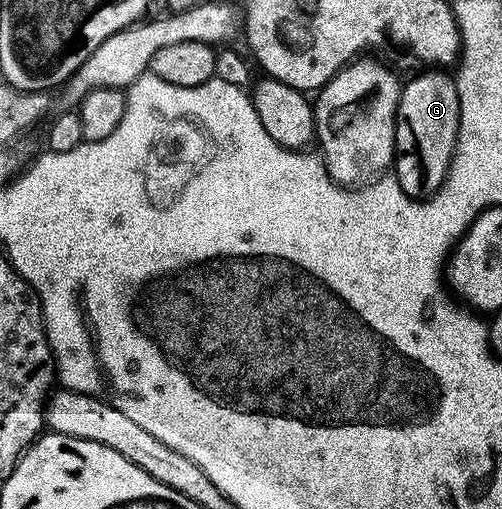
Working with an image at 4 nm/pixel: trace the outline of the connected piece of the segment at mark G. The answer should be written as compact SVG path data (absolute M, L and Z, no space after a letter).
M425 69L422 75L406 82L401 91L400 122L404 129L397 132L397 150L395 155L395 178L405 194L412 199L423 199L433 195L443 185L457 148L457 134L461 124L461 98L457 92L456 78L445 69Z

